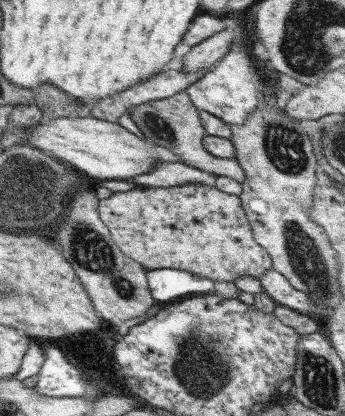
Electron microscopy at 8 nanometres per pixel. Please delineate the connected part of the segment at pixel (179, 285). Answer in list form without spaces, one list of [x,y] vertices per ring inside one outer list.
[[[164,268],[164,270],[148,270],[146,272],[148,284],[152,288],[152,294],[156,300],[160,302],[170,302],[170,300],[178,300],[184,296],[208,296],[214,294],[214,284],[206,278],[198,278],[192,276],[188,272],[182,270],[172,270],[172,268]]]

